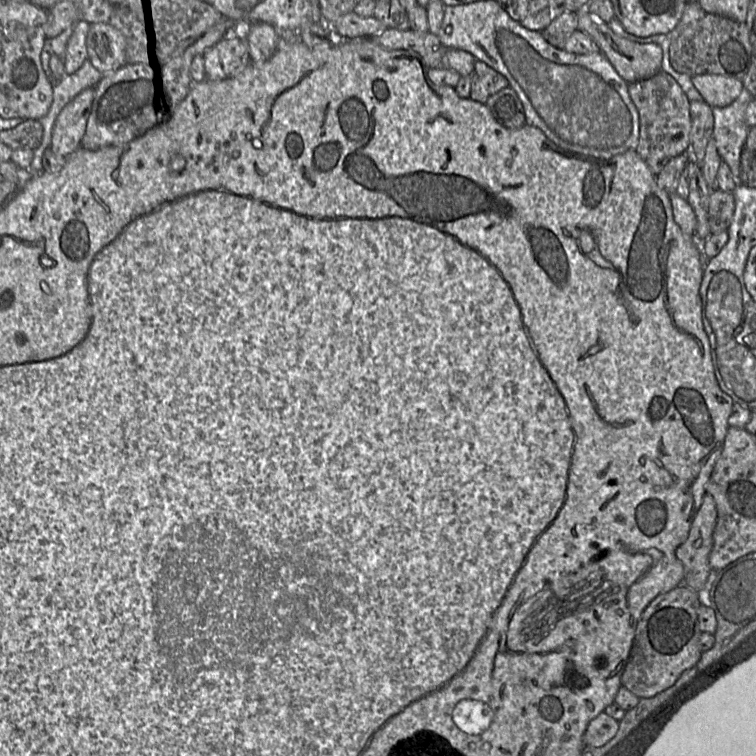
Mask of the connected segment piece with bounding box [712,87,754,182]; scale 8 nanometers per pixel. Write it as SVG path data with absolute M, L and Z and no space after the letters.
M744 87L739 97L726 107L712 109L714 116L713 138L718 154L726 163L735 180L740 182L741 153L749 127L745 121L748 104L754 98Z

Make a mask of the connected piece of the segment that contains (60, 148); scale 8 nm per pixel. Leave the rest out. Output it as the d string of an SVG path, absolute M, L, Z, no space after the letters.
M94 87L86 88L74 97L58 114L50 148L55 154L68 157L81 143L94 98Z

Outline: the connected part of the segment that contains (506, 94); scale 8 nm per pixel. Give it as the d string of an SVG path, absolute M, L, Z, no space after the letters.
M506 87L489 96L484 103L493 117L507 129L515 130L525 125L525 114L517 93Z

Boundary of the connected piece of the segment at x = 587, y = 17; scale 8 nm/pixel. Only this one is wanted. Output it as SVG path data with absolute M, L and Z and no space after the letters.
M587 7L576 12L578 29L585 32L598 45L600 51L613 65L617 73L628 83L648 79L661 70L663 52L655 43L637 43L616 35L608 24L598 20Z

